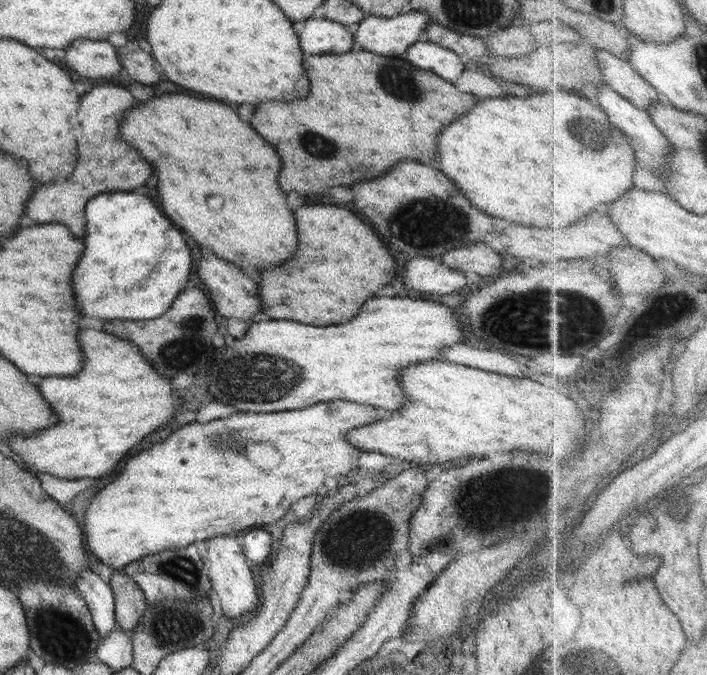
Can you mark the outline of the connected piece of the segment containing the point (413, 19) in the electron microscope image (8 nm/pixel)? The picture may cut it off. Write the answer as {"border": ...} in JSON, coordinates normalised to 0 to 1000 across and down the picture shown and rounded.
{"border":[[[591,15],[577,16],[574,21],[563,21],[554,27],[519,22],[508,33],[508,41],[501,47],[501,59],[505,71],[540,80],[540,83],[569,83],[574,71],[598,58],[603,40],[610,33],[608,24]]]}

